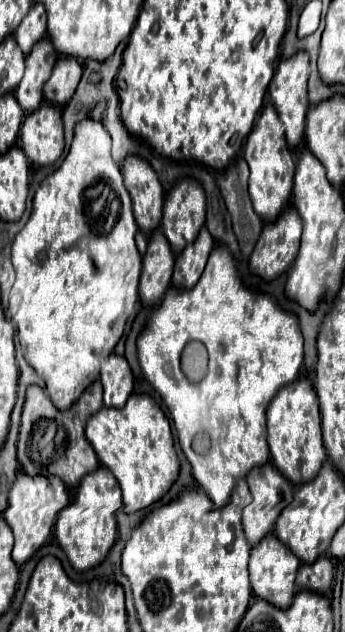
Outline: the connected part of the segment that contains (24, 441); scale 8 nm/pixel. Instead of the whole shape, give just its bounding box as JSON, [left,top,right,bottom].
[18,381,102,487]

